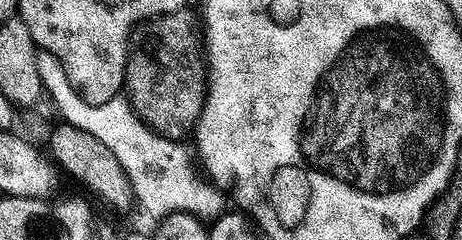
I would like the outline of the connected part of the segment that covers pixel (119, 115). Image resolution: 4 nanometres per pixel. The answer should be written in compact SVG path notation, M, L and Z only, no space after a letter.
M40 50L37 55L39 77L44 94L53 98L60 118L72 127L83 129L83 133L91 133L98 141L103 141L111 153L123 165L127 177L133 186L134 200L153 218L160 221L164 215L176 211L189 211L198 216L203 211L215 211L220 216L226 210L222 188L210 181L204 174L197 175L193 168L194 156L176 139L166 139L158 135L140 119L128 98L118 97L103 105L87 105L83 97L67 81L67 73L63 73L63 65L54 54Z

